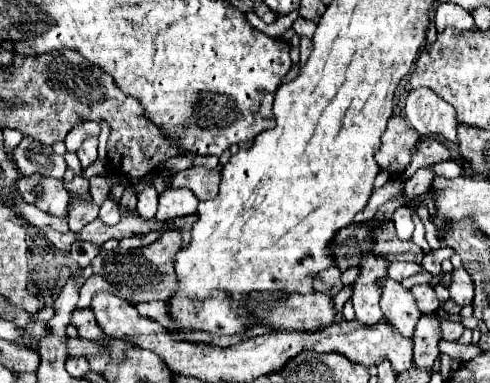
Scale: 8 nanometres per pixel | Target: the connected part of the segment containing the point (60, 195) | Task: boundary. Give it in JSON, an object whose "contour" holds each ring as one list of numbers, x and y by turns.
{"contour":[[32,174,32,176,22,176,16,182,16,188,28,204,34,204,40,210,50,212,54,216,66,214,70,194,66,192,60,180]]}

